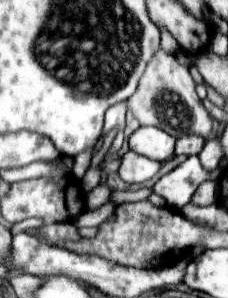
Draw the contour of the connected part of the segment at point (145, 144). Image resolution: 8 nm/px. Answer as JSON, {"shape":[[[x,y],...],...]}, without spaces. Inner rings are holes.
{"shape":[[[140,127],[130,135],[128,143],[130,143],[130,149],[136,151],[138,155],[144,155],[148,159],[162,163],[170,155],[174,155],[176,139],[158,127]]]}

